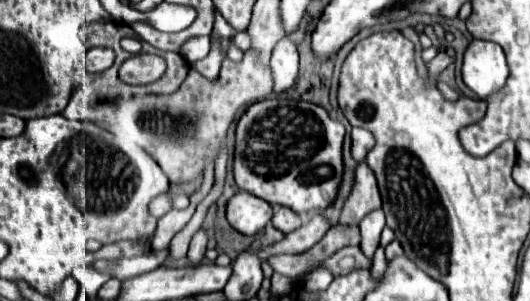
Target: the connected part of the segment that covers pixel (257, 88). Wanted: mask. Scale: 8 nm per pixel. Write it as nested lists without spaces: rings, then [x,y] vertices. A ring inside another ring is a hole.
[[[244,52],[244,60],[240,64],[226,58],[216,82],[208,82],[194,70],[189,75],[180,90],[170,96],[150,94],[144,98],[96,102],[86,106],[82,92],[74,92],[64,116],[66,120],[70,118],[70,122],[82,122],[82,128],[84,122],[92,122],[94,126],[108,130],[112,136],[112,146],[120,146],[122,150],[128,148],[132,144],[130,142],[136,142],[162,166],[172,184],[194,182],[204,174],[204,160],[208,156],[218,156],[220,140],[236,118],[238,110],[244,110],[248,104],[256,104],[270,96],[272,78],[270,68],[260,70],[260,66],[248,58],[248,52]],[[74,116],[80,120],[74,120]]]

